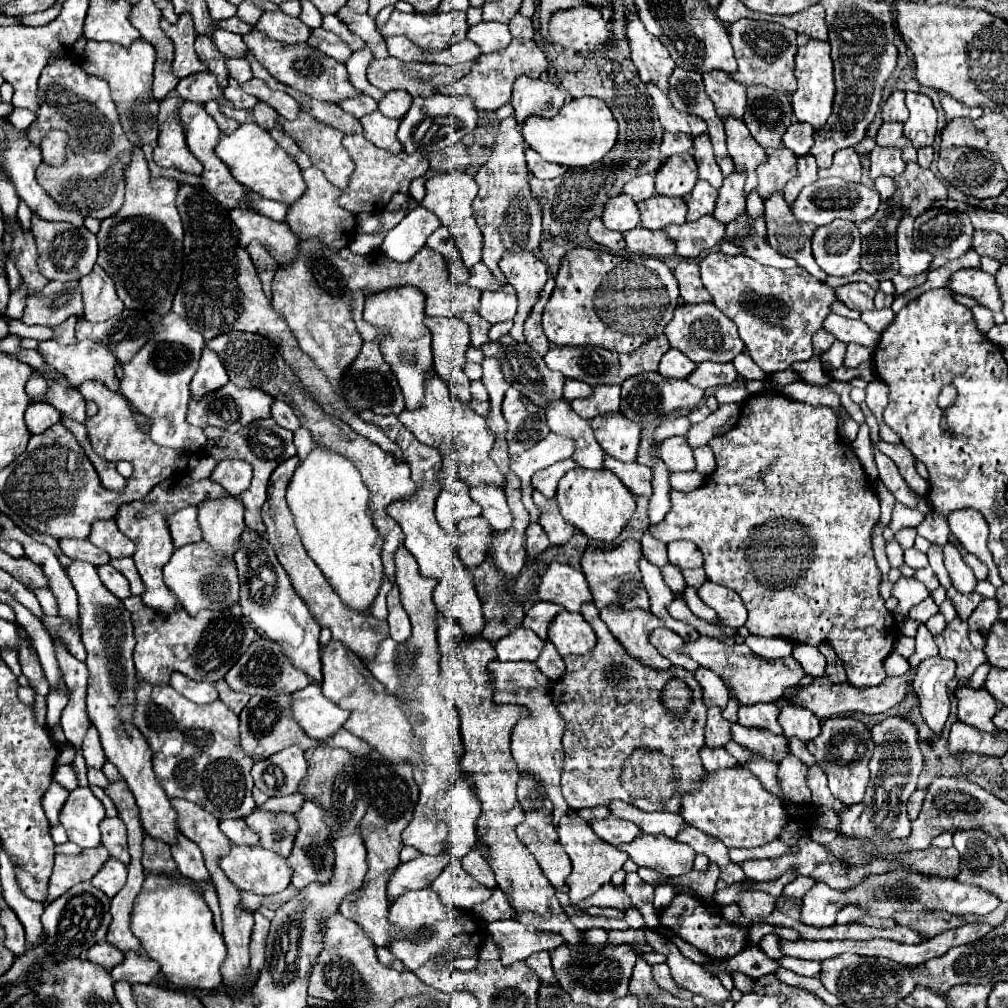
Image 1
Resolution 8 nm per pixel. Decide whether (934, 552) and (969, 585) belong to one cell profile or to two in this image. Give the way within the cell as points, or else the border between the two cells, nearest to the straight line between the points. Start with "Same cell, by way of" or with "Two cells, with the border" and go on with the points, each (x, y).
Two cells, with the border (943, 547), (944, 565), (945, 568), (948, 570), (949, 576), (951, 577), (952, 585)

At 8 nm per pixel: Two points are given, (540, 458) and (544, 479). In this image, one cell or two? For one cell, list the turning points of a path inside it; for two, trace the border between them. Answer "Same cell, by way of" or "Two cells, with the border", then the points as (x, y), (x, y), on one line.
Two cells, with the border (534, 489), (531, 482), (533, 474), (552, 466), (555, 462), (571, 458)

